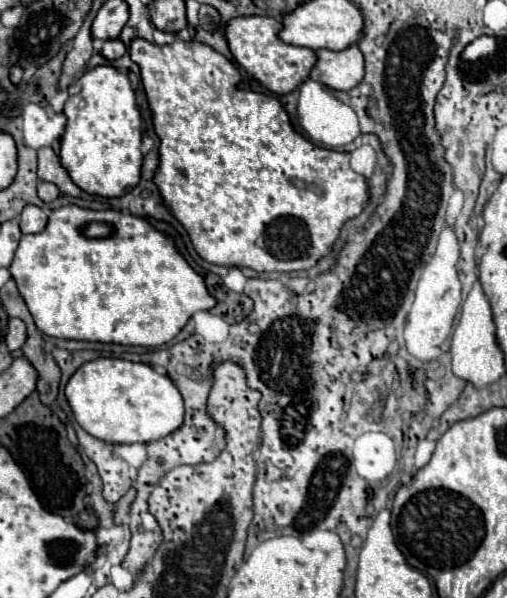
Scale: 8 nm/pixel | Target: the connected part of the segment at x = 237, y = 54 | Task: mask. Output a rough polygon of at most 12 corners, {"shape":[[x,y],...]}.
{"shape":[[234,17],[236,65],[268,91],[306,81],[314,51],[278,39],[272,17]]}

